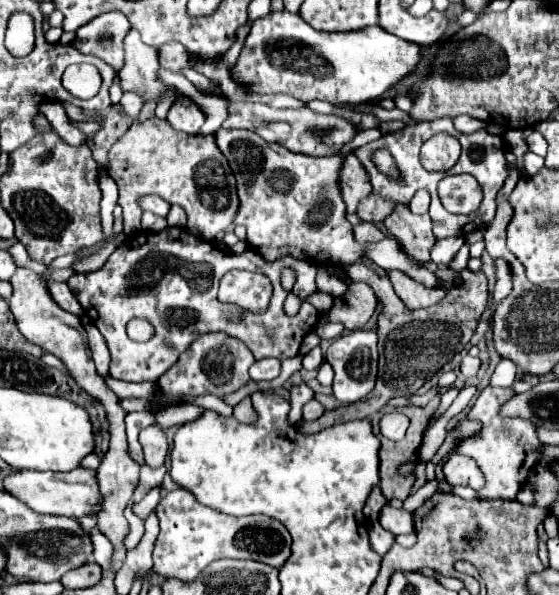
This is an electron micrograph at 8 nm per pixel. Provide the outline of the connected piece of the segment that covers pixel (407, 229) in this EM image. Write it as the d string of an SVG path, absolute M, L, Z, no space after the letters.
M397 204L393 214L383 220L387 232L399 240L401 250L415 260L419 266L429 262L429 248L435 242L435 234L431 230L429 214L415 216L411 214L409 206Z

